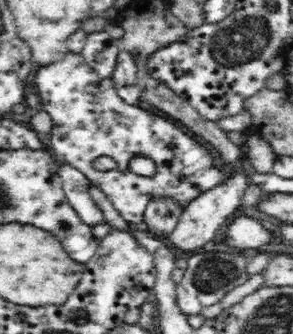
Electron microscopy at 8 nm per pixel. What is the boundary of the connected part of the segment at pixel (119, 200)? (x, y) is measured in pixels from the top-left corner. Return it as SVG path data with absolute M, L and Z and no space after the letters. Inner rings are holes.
M68 51L62 60L54 64L43 65L37 72L34 80L40 91L43 110L52 117L52 131L48 138L51 141L51 149L56 153L56 159L61 163L67 163L81 169L93 182L94 187L102 191L111 207L117 211L129 224L139 224L145 221L146 210L153 202L160 199L169 200L176 208L184 210L191 200L200 193L220 187L232 179L234 173L228 173L218 162L212 158L212 154L202 144L198 144L194 138L187 136L172 122L168 122L152 112L147 112L140 106L124 101L115 90L111 79L99 76L89 64L86 64L81 53ZM96 158L112 158L116 162L116 168L107 171L98 171L92 166ZM135 158L146 158L154 162L154 174L144 176L132 172L131 164Z

